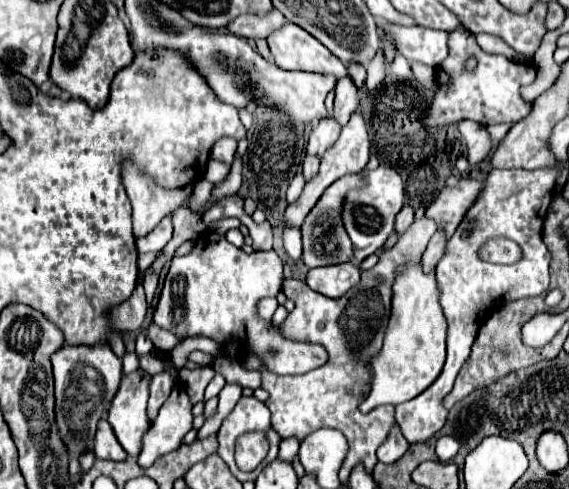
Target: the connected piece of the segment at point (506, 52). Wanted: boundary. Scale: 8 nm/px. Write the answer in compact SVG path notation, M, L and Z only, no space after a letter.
M478 33L474 35L476 37L476 43L486 51L486 53L498 53L498 55L504 55L508 59L520 59L518 55L514 55L514 51L510 51L510 47L506 47L506 43L502 43L502 39L494 37L494 35L488 35L488 33Z

